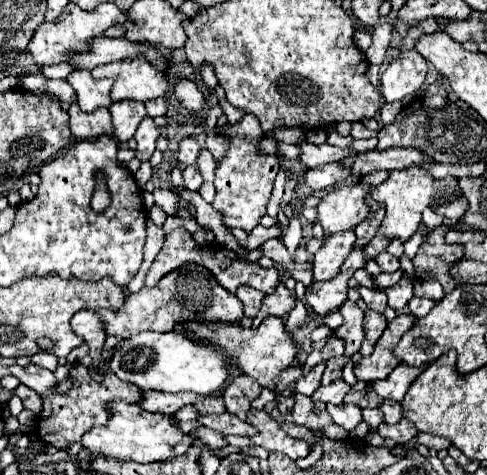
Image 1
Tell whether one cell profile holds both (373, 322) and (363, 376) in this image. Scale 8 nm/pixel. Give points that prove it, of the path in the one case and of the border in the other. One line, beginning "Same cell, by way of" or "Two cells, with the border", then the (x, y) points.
Two cells, with the border (364, 357), (368, 357), (374, 351), (374, 346), (379, 337), (384, 333), (388, 322)

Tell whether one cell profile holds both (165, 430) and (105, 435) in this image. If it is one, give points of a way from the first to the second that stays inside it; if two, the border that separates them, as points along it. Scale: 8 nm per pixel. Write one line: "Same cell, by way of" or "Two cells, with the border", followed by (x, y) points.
Same cell, by way of (135, 437)

